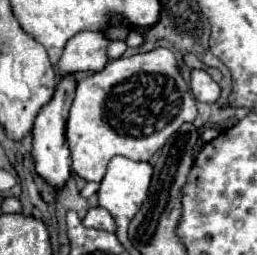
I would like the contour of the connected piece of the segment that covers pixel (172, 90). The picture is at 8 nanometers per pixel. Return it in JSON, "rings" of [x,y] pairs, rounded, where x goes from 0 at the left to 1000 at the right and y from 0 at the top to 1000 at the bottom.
{"rings":[[[603,188],[572,212],[432,235],[393,282],[354,290],[300,329],[253,510],[261,565],[276,580],[284,675],[323,706],[393,714],[409,690],[409,659],[440,612],[486,612],[533,635],[572,635],[619,580],[634,580],[650,541],[704,502],[704,486],[751,478],[759,455],[767,455],[759,384],[743,376],[728,322],[696,290],[689,235],[665,196]]]}

